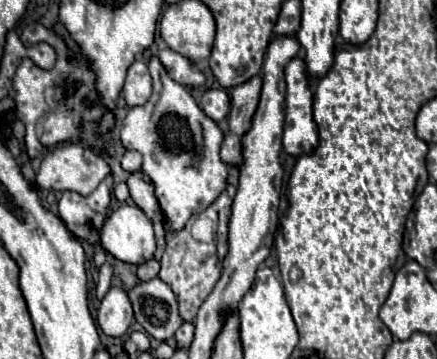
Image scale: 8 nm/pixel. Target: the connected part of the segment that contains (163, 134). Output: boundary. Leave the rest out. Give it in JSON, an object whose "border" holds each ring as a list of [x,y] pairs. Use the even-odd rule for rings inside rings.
{"border":[[[151,57],[147,65],[153,77],[153,95],[145,105],[129,109],[121,127],[121,143],[125,149],[135,149],[143,155],[141,171],[155,185],[155,195],[165,213],[165,229],[179,231],[193,213],[205,211],[227,187],[227,165],[221,163],[217,151],[205,149],[201,133],[201,117],[205,113],[197,107],[189,91],[167,75],[159,57]],[[165,117],[183,123],[161,125]]]}

